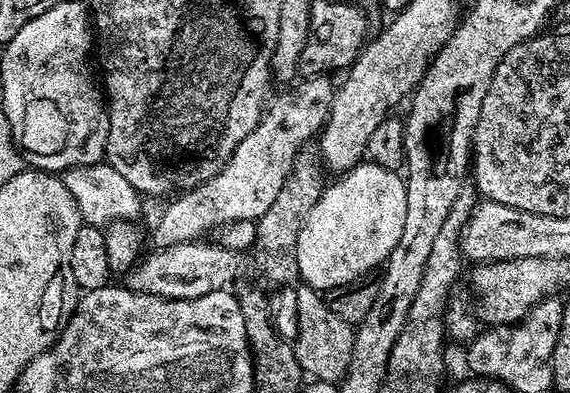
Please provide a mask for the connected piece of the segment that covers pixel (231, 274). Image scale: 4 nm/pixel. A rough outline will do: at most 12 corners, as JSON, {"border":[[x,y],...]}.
{"border":[[206,239],[154,249],[124,277],[155,299],[233,286],[239,254]]}

